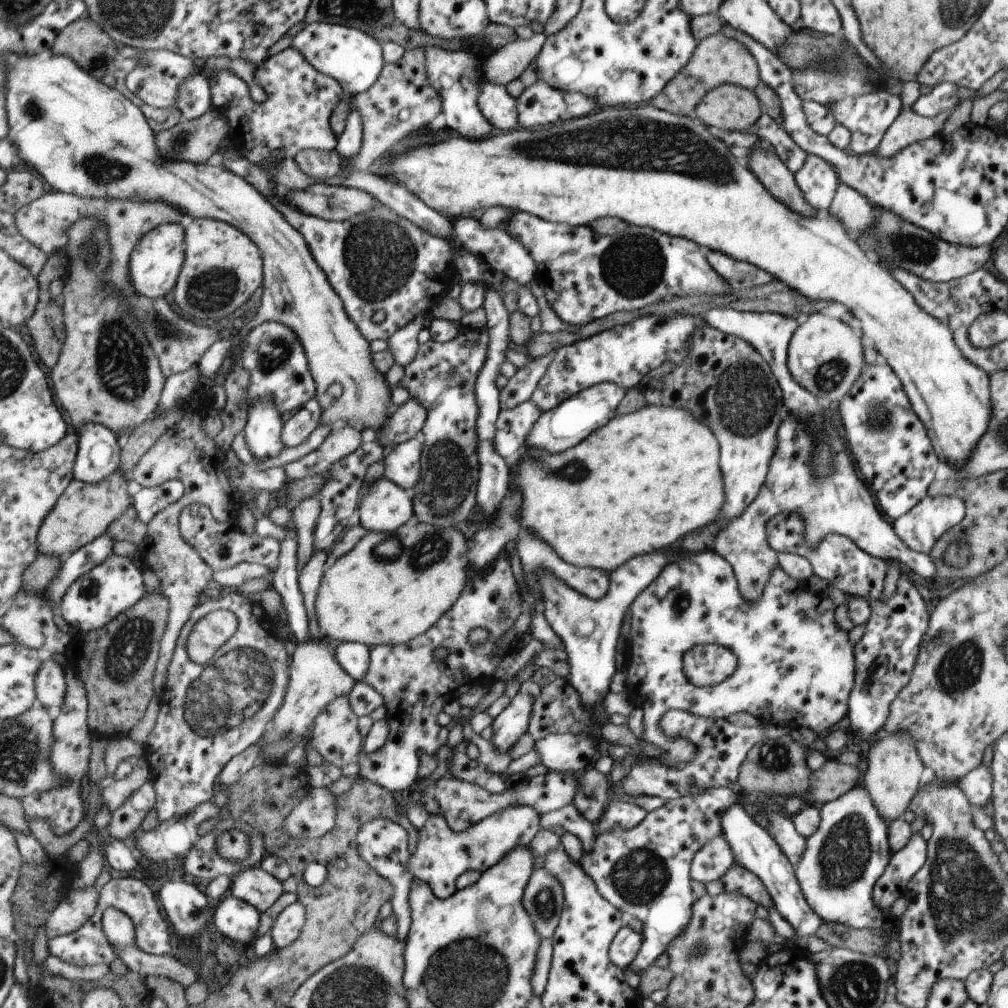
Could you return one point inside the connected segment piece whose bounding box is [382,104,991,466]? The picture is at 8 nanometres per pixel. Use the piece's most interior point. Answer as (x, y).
(737, 215)

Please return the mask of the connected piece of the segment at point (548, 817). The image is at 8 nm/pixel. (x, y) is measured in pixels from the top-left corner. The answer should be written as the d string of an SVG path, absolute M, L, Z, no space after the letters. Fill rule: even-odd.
M565 804L559 810L541 814L539 828L551 830L554 824L561 826L564 832L574 834L580 840L581 850L585 852L592 850L594 838L592 824L575 810L573 804Z

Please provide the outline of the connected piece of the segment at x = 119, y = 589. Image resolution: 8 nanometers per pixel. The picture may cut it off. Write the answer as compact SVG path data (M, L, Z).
M113 553L103 564L93 568L87 574L83 574L67 590L59 608L77 633L87 633L106 627L123 612L133 608L145 594L143 572L135 559Z

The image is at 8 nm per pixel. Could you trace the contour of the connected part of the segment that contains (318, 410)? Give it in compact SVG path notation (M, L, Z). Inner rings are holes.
M318 398L311 399L284 424L281 440L283 446L303 444L321 423L323 406Z

